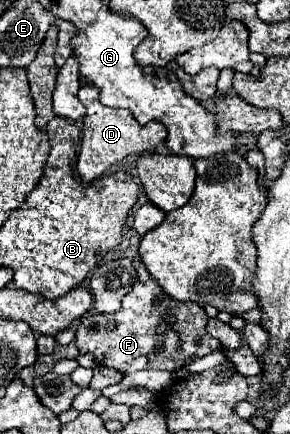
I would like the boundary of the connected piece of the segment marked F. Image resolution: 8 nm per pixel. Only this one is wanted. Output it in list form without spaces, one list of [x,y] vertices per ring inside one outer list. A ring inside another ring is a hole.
[[[149,279],[147,283],[135,283],[133,289],[123,297],[123,305],[117,313],[89,313],[81,319],[81,325],[77,327],[75,343],[81,353],[91,353],[95,361],[103,367],[117,369],[119,373],[135,373],[141,369],[165,369],[165,371],[175,372],[181,369],[181,365],[195,357],[209,355],[213,351],[221,349],[221,343],[213,339],[205,331],[205,309],[193,301],[187,303],[169,303],[165,299],[165,291],[159,287],[155,279]]]

